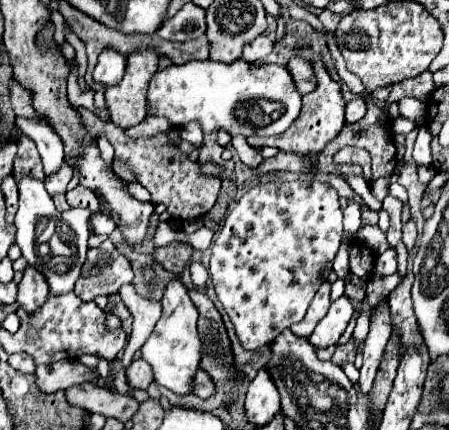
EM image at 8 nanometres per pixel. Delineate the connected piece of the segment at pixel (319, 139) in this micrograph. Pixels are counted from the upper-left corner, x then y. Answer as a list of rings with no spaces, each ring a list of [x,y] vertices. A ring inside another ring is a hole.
[[[321,60],[313,62],[319,86],[315,92],[303,96],[303,108],[301,108],[301,116],[293,122],[293,126],[281,134],[281,136],[273,136],[273,138],[257,138],[257,136],[249,136],[247,142],[251,146],[275,146],[283,152],[293,152],[293,154],[301,154],[301,156],[317,156],[327,142],[331,142],[337,132],[341,132],[343,124],[345,124],[345,100],[341,96],[341,88],[337,82],[333,82],[329,78],[329,74],[325,72],[325,68],[321,66]],[[343,118],[343,124],[341,124]]]

